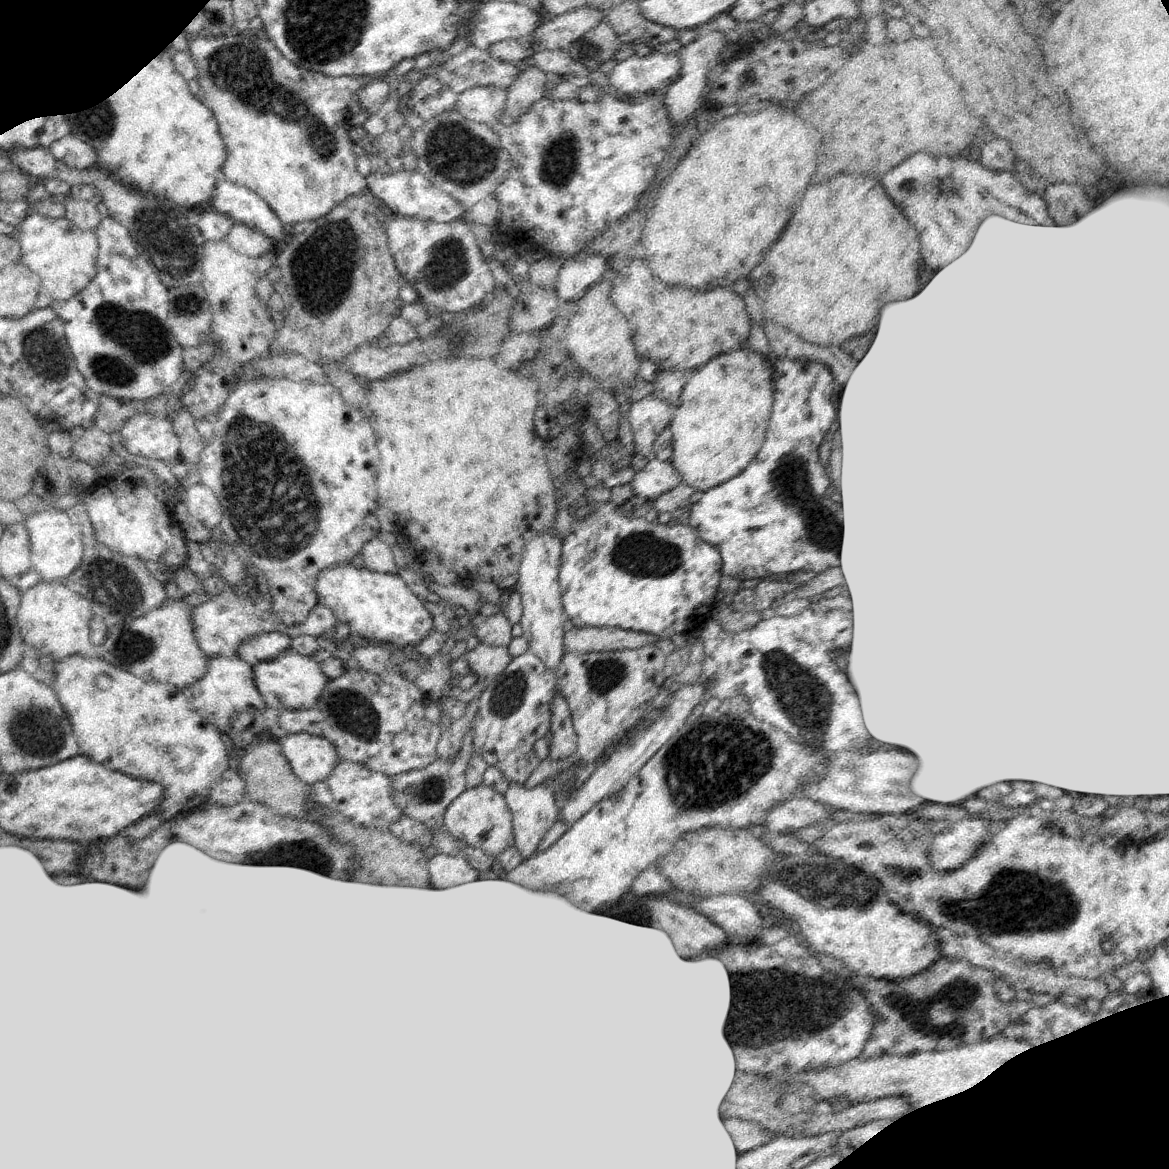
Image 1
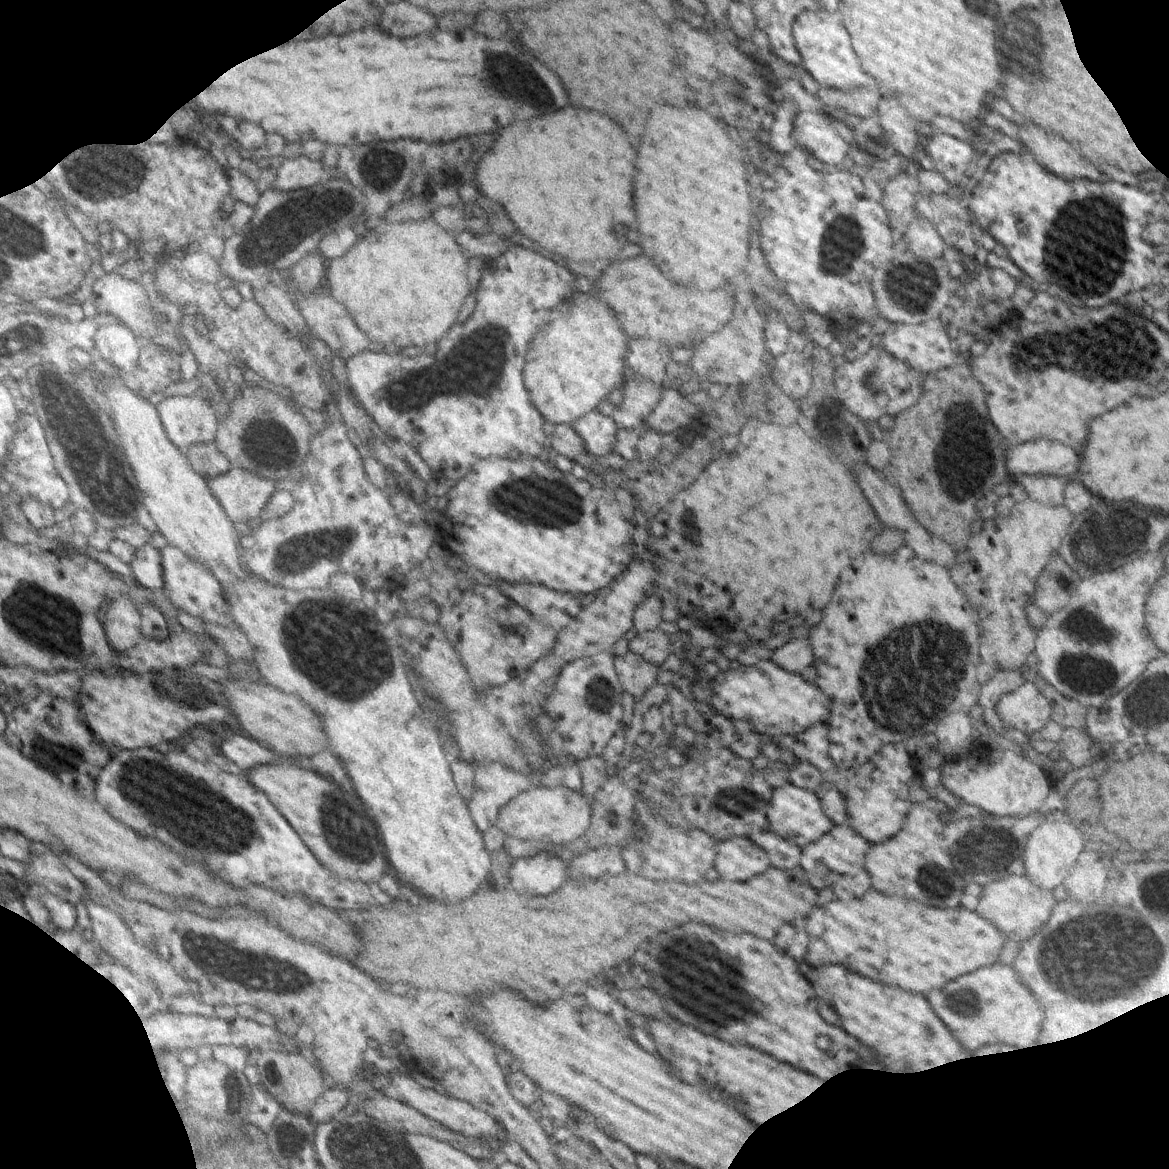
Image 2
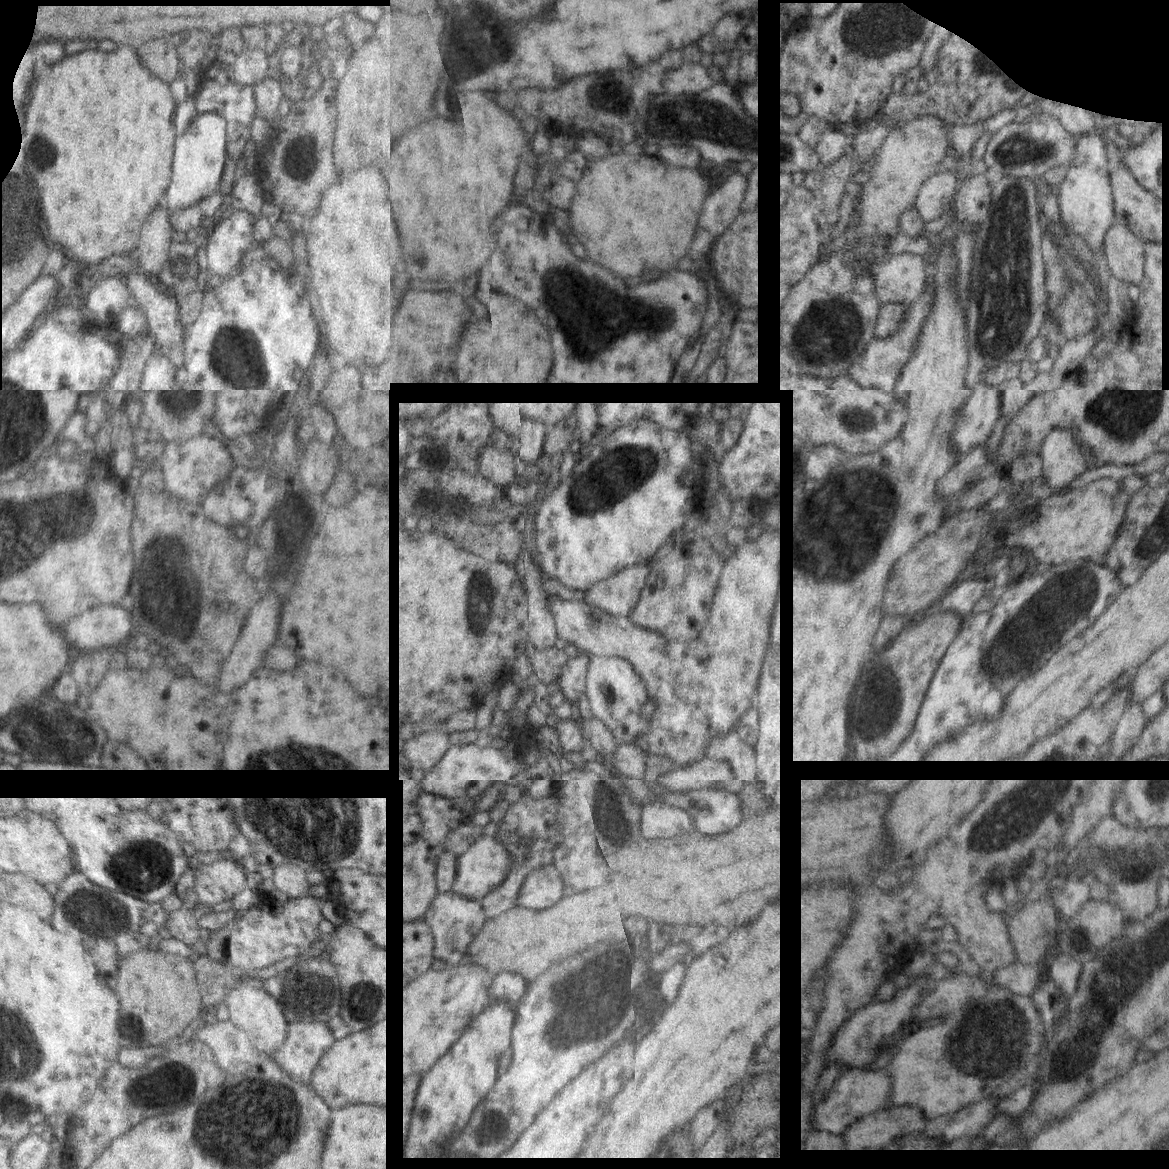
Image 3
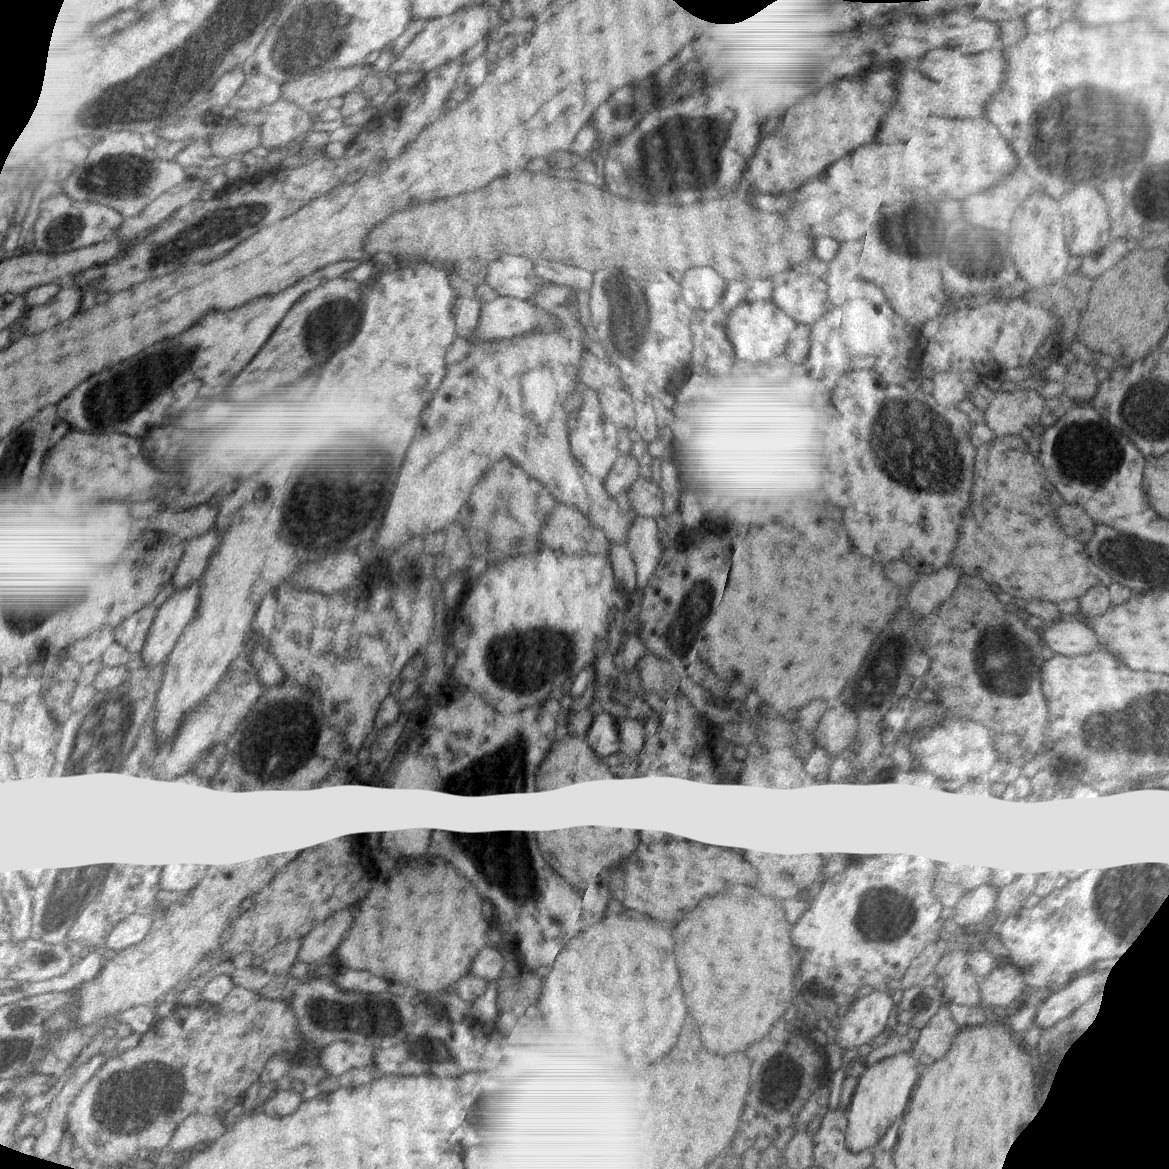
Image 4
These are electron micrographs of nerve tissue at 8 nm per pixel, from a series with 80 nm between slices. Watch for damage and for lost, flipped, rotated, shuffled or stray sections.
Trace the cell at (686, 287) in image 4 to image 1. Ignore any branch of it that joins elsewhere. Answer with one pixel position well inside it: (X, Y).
(310, 759)

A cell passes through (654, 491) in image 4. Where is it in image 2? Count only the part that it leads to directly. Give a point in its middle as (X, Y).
(653, 647)

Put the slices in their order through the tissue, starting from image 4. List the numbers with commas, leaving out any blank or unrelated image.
4, 3, 2, 1

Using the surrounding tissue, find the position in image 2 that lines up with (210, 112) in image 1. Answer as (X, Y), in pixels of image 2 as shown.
(1131, 404)

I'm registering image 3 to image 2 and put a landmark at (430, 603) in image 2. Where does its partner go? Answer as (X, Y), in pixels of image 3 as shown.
(733, 543)

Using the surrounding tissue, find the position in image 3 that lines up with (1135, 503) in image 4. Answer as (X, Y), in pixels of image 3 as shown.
(74, 823)

